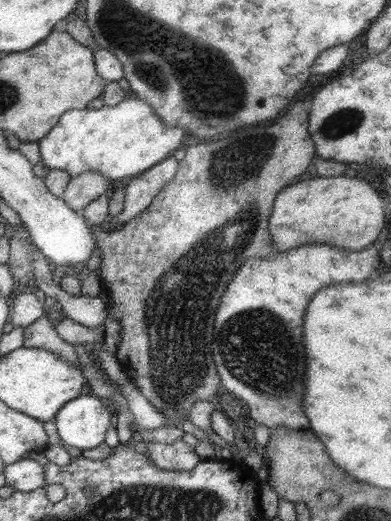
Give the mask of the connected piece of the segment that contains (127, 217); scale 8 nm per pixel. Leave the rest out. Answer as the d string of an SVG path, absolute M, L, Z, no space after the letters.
M170 157L163 159L159 165L152 166L147 173L134 177L124 187L126 189L124 207L117 216L113 217L114 224L125 224L144 213L177 173L179 173L178 161Z

